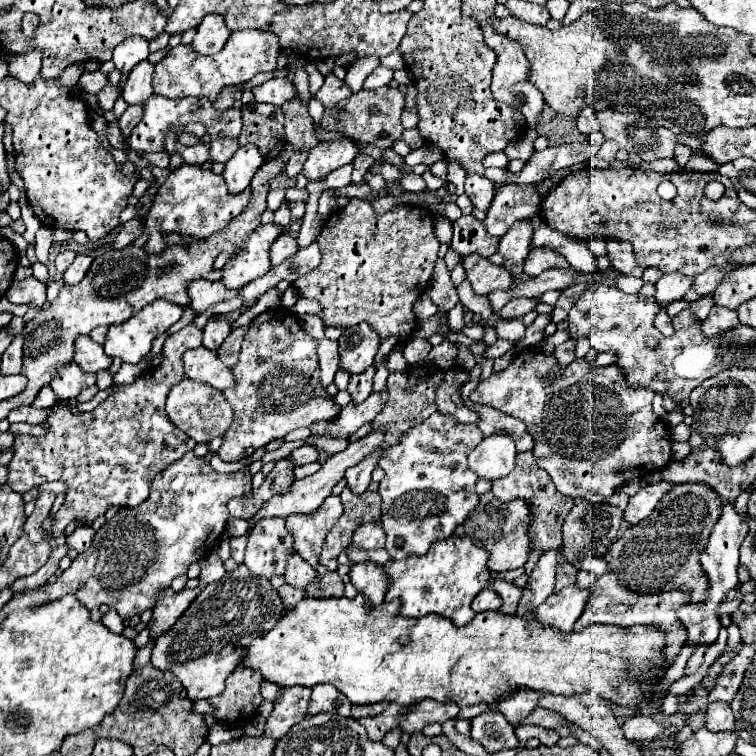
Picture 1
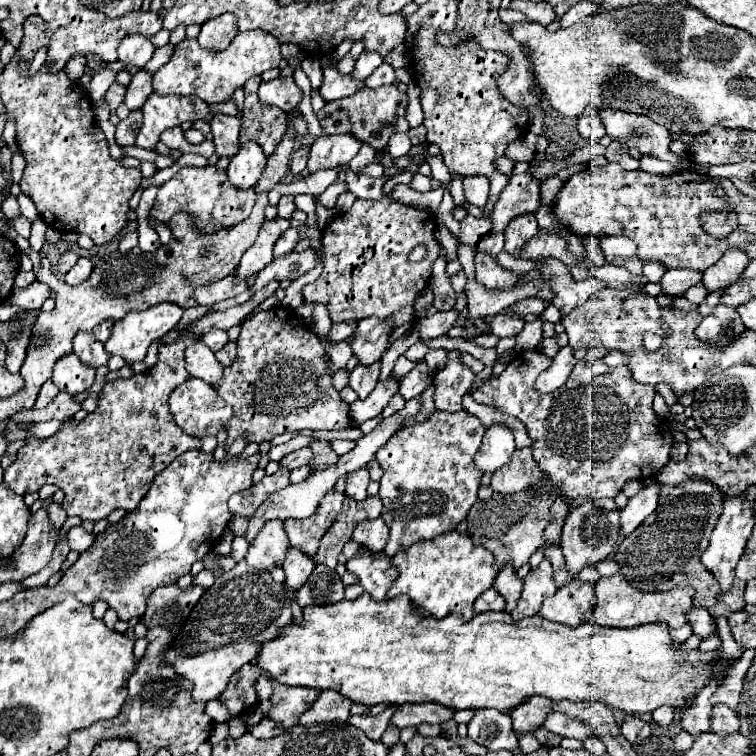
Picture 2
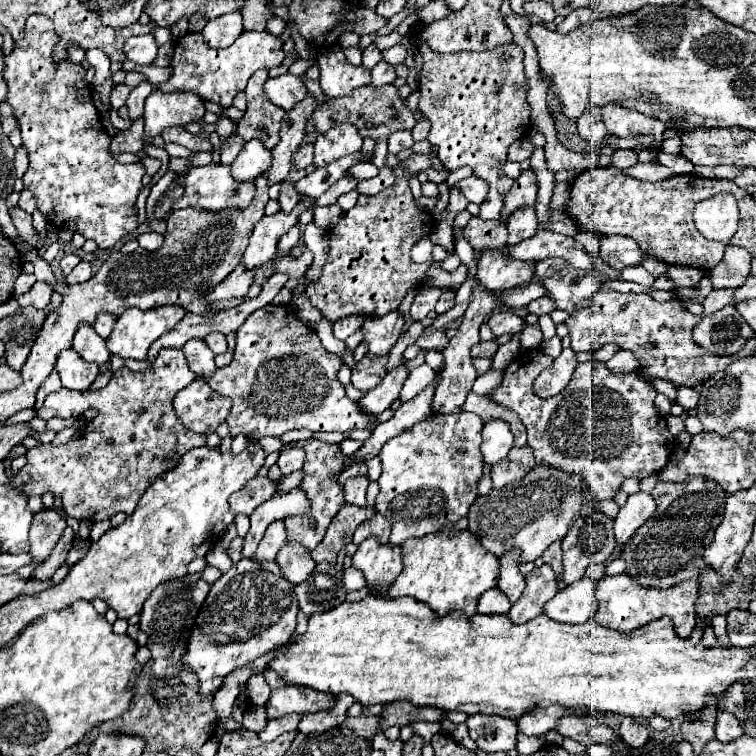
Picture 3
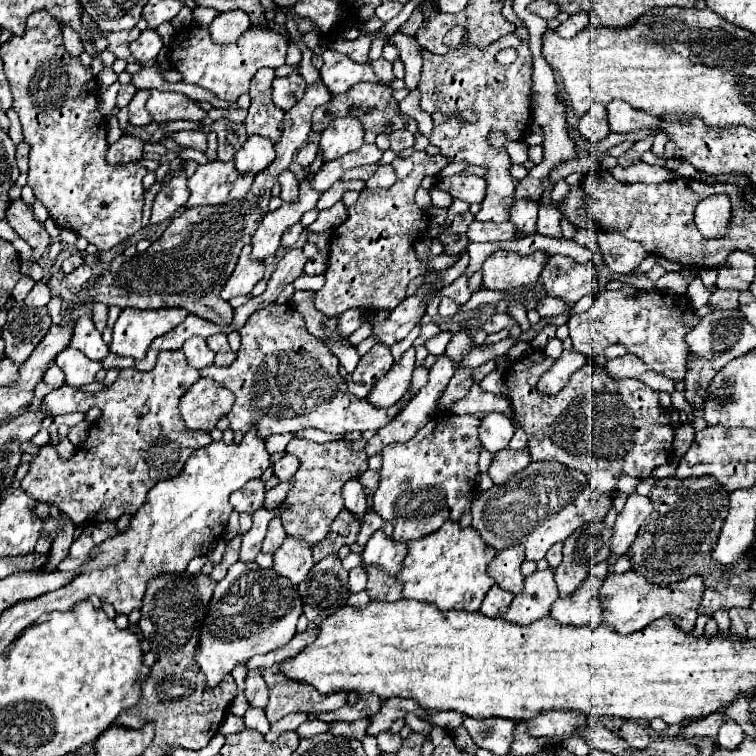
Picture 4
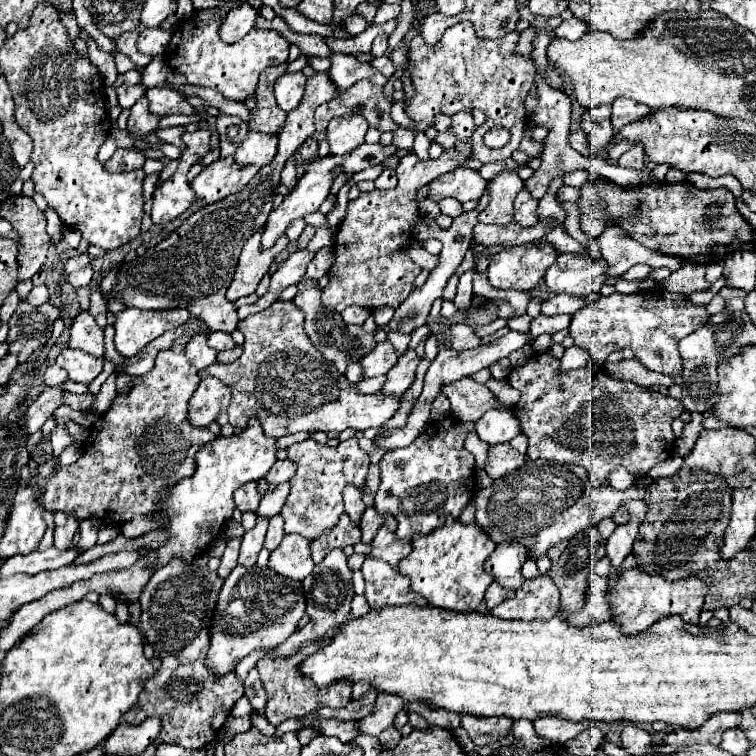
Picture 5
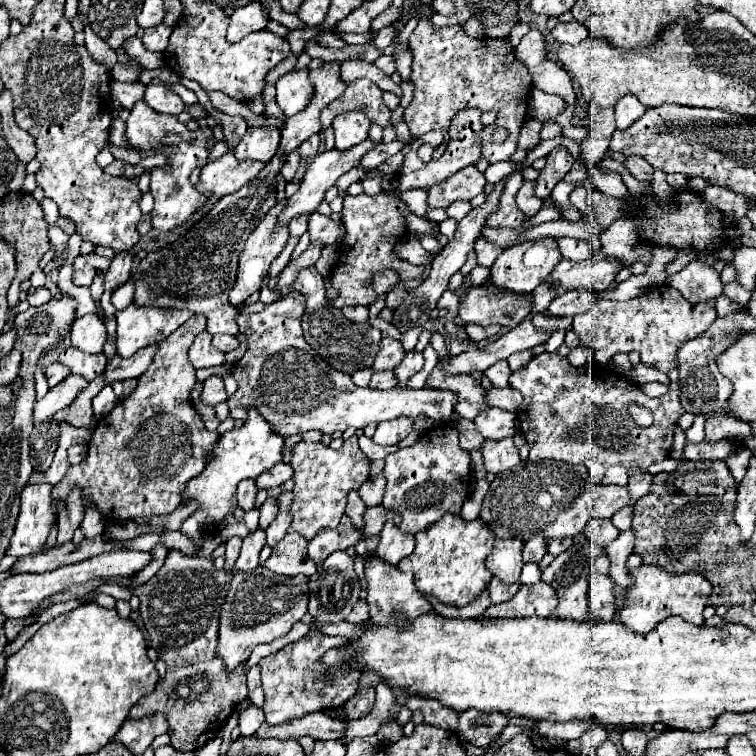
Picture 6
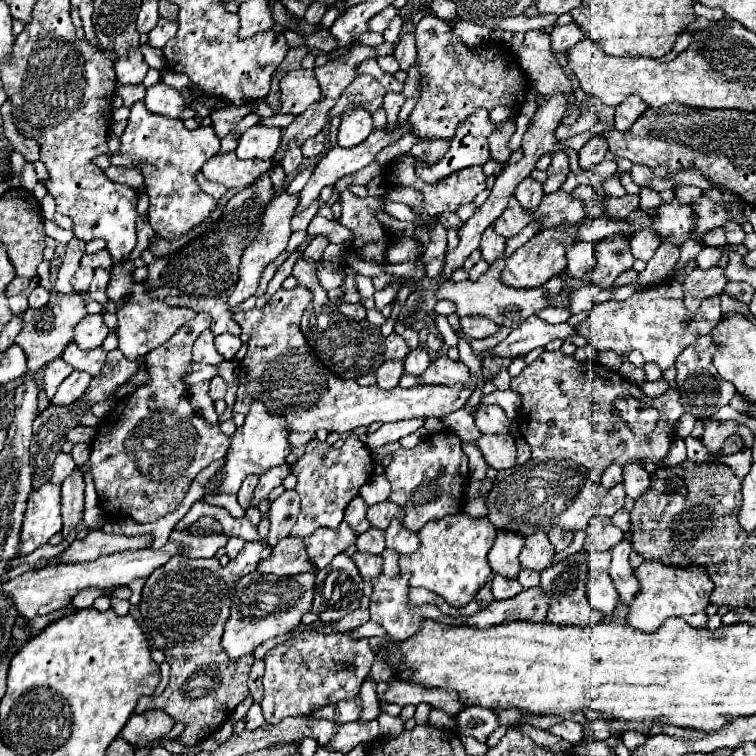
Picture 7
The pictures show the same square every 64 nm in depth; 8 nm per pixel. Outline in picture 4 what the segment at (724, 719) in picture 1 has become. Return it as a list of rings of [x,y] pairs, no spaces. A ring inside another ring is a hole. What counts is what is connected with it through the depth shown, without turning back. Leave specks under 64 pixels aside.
[[[724,720],[724,724],[718,730],[718,744],[724,748],[736,748],[744,740],[742,728],[734,720]]]

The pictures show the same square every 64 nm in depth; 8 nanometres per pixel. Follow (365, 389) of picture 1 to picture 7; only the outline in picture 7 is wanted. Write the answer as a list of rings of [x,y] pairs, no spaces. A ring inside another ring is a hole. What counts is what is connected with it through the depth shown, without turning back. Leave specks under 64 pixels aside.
[[[392,332],[392,334],[384,340],[384,344],[386,344],[384,362],[388,362],[388,360],[402,360],[402,358],[408,354],[408,346],[406,346],[404,338],[398,336],[396,332]]]

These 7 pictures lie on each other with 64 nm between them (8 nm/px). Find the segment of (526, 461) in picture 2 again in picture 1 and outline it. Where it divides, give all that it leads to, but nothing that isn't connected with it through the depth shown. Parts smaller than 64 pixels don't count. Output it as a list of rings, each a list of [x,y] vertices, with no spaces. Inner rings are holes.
[[[522,452],[516,456],[516,468],[500,478],[492,482],[492,494],[500,500],[500,502],[512,502],[514,498],[520,498],[528,504],[530,508],[530,550],[554,550],[562,544],[562,522],[566,518],[566,514],[570,512],[570,508],[574,506],[572,498],[568,496],[560,496],[560,492],[556,492],[556,486],[552,484],[552,480],[546,476],[546,472],[542,468],[538,468],[532,452]]]

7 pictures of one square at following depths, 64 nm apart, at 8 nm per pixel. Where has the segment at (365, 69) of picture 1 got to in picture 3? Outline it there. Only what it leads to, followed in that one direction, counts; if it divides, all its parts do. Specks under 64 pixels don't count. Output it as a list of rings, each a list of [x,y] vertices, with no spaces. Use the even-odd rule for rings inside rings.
[[[368,46],[368,48],[362,52],[362,66],[368,68],[368,70],[372,70],[380,60],[382,60],[382,54],[380,54],[380,50],[374,48],[374,46]]]

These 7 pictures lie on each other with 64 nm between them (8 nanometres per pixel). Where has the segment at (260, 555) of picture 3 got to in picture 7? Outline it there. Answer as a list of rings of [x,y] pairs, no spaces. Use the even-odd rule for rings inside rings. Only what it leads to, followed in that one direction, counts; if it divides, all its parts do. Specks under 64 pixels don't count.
[[[286,490],[270,504],[270,532],[266,538],[270,548],[290,534],[298,512],[300,512],[300,496],[294,490]]]

